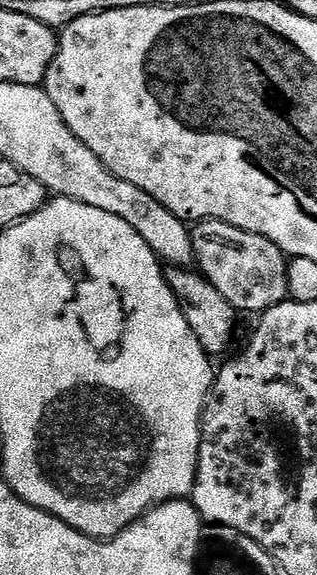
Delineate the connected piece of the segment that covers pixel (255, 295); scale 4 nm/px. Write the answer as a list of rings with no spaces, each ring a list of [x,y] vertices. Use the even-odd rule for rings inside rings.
[[[201,221],[191,229],[198,272],[213,283],[240,314],[262,315],[269,307],[288,300],[287,254],[265,235],[253,235],[220,221]]]

